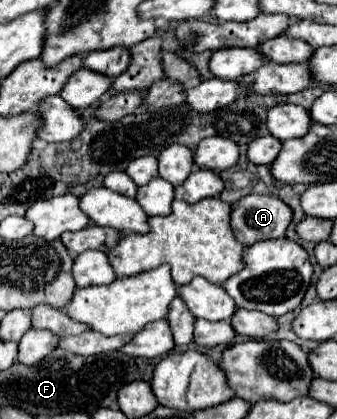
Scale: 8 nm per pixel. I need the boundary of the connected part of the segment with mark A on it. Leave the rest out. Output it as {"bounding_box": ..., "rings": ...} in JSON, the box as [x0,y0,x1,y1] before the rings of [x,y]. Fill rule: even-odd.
{"bounding_box":[231,194,291,246],"rings":[[[247,194],[233,204],[231,230],[243,246],[283,238],[291,222],[291,214],[291,208],[273,194]]]}

